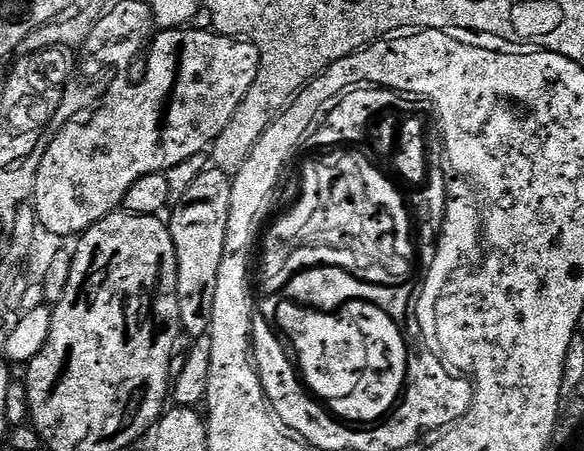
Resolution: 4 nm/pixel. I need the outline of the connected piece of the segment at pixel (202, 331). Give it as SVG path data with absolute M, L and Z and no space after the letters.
M209 167L206 173L199 174L186 187L181 202L172 206L167 217L169 234L173 240L173 256L177 258L176 320L181 321L189 339L206 336L211 327L211 311L215 307L215 282L219 279L219 263L223 263L223 247L227 239L227 215L232 186L230 174Z

